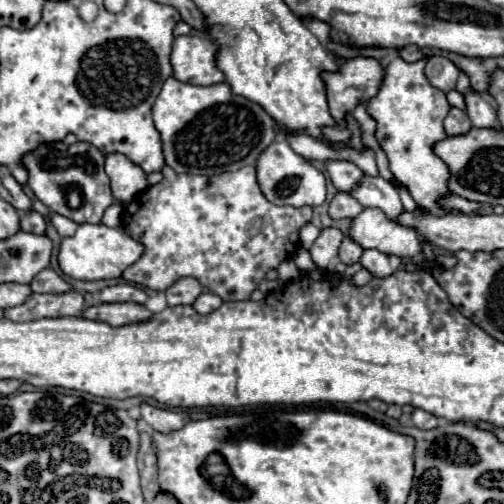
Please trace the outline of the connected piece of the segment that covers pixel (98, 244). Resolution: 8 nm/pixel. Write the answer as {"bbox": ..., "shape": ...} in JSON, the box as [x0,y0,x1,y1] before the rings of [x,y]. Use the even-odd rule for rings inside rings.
{"bbox":[60,223,144,281],"shape":[[[84,223],[78,227],[78,231],[72,237],[64,237],[60,245],[60,269],[72,277],[72,279],[84,279],[84,281],[96,281],[96,279],[116,279],[124,273],[126,267],[134,265],[144,255],[144,245],[140,245],[136,239],[128,237],[122,229],[112,229],[102,223],[90,225]]]}

